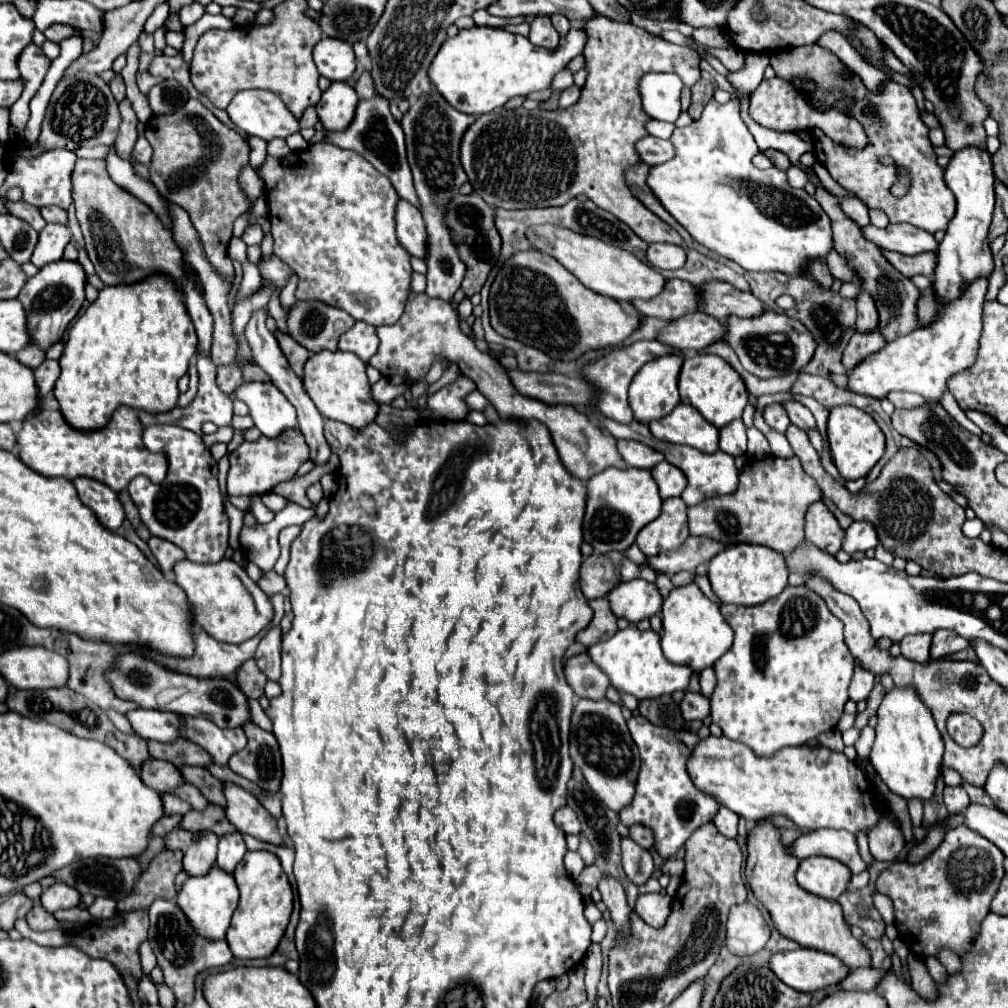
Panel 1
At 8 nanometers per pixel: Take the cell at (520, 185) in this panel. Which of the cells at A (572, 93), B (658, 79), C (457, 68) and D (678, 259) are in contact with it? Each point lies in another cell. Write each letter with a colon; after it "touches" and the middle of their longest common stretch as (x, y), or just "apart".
A: touches (572, 104)
B: touches (650, 72)
C: touches (587, 37)
D: touches (665, 243)

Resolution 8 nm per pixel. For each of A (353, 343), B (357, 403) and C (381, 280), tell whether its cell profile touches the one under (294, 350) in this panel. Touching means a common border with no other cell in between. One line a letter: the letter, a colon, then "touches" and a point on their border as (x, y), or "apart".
A: apart
B: touches (304, 366)
C: apart

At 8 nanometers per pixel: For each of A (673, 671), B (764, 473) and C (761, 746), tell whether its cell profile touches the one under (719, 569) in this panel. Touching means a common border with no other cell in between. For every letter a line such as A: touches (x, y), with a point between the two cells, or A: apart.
A: apart
B: touches (759, 544)
C: touches (755, 604)

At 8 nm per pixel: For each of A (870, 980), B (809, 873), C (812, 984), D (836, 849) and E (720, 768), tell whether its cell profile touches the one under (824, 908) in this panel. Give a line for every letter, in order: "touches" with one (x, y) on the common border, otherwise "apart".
A: touches (860, 967)
B: touches (808, 890)
C: touches (830, 953)
D: touches (792, 854)
E: touches (760, 820)

